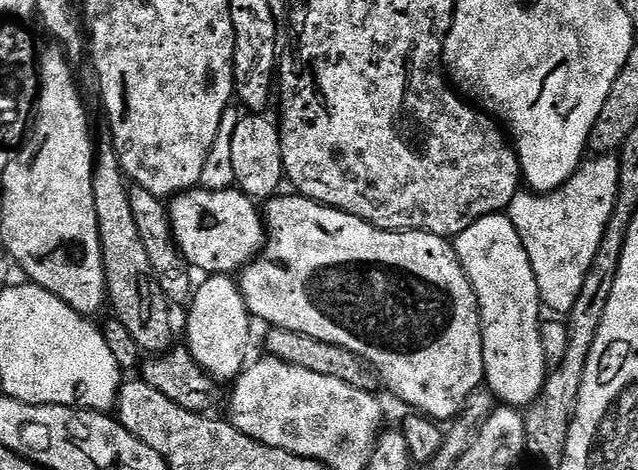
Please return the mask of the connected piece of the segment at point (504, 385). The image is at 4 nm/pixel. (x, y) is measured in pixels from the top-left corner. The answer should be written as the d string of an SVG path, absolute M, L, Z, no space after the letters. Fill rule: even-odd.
M506 212L485 215L453 239L455 254L477 295L483 324L483 376L496 402L507 407L528 407L538 399L549 366L535 321L537 297L530 288L519 289L521 235Z

